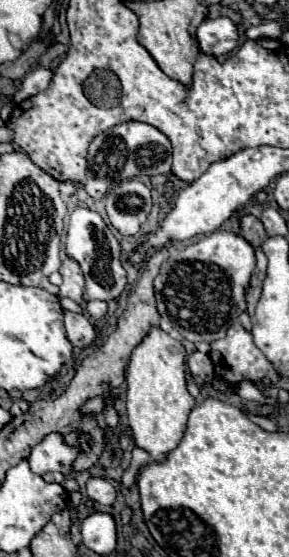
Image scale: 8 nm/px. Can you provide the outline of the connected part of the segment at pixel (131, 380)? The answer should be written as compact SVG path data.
M155 327L135 347L127 369L127 417L133 431L133 441L139 449L147 451L153 461L163 463L167 455L179 445L187 417L195 407L195 399L187 391L185 381L185 349L179 341L171 339L163 329Z

